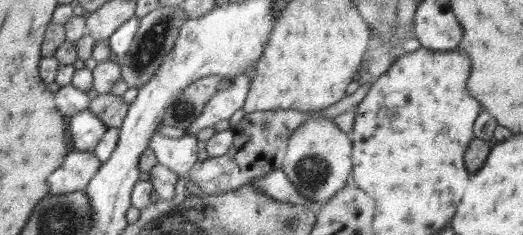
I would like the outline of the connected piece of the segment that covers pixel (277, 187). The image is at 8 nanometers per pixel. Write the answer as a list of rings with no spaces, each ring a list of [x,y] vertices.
[[[276,169],[271,173],[266,173],[263,177],[252,180],[253,189],[259,189],[267,197],[289,204],[302,205],[310,208],[312,203],[301,197],[297,189],[291,185],[287,174],[281,169]]]

